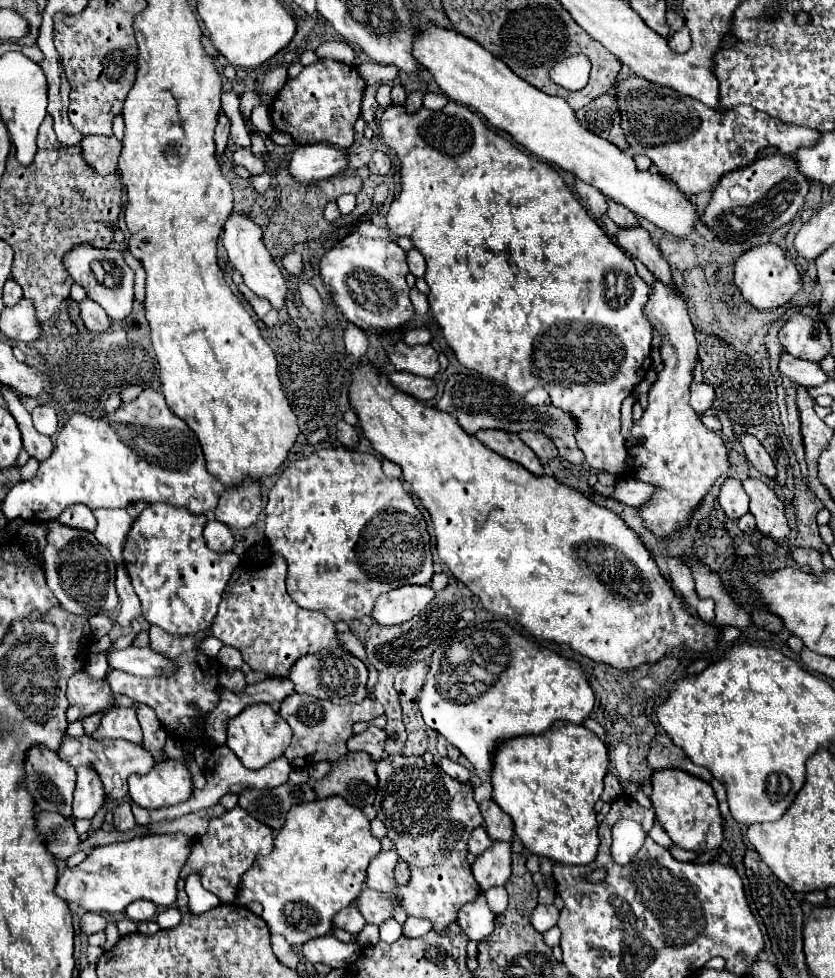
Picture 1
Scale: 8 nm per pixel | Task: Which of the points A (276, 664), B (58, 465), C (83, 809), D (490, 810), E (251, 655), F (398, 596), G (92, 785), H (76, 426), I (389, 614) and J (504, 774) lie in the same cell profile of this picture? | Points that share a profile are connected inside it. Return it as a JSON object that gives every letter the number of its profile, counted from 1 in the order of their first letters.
{"A":1,"B":2,"C":3,"D":4,"E":1,"F":5,"G":3,"H":2,"I":5,"J":6}

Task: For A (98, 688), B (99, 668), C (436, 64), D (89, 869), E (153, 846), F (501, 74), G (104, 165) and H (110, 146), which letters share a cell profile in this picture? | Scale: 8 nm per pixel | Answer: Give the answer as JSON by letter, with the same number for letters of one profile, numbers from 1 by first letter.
{"A":1,"B":2,"C":3,"D":4,"E":4,"F":3,"G":5,"H":5}

